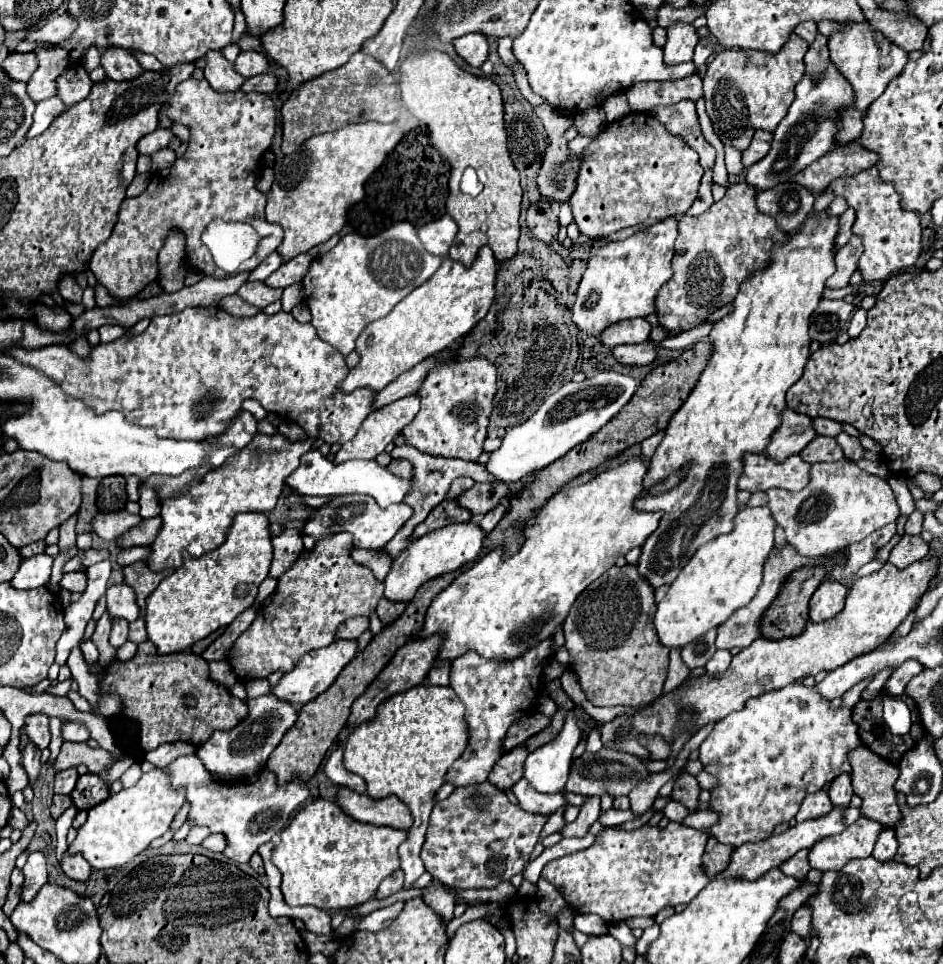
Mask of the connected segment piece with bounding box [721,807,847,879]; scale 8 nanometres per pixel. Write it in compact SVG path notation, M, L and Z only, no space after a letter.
M833 807L827 815L817 817L817 819L807 819L803 823L797 823L795 827L789 827L787 831L779 833L779 835L771 835L765 841L757 841L757 843L745 843L741 847L735 849L729 867L721 873L721 877L745 877L745 879L757 879L763 873L767 873L773 867L779 867L783 861L787 861L789 857L793 857L797 851L801 849L811 849L817 841L821 841L823 837L829 835L837 835L845 829L845 811L847 807Z

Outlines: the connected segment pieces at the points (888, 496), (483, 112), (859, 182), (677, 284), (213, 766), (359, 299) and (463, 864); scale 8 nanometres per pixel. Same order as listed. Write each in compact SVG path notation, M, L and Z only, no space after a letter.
M849 459L813 463L807 487L801 491L769 489L767 497L777 525L787 533L787 543L803 557L823 557L841 551L899 517L899 507L889 483L859 469L857 463Z
M437 49L411 51L401 63L399 73L403 105L413 117L429 127L431 143L449 159L451 165L447 213L455 219L458 233L449 257L455 261L473 261L481 245L489 245L497 261L513 257L519 237L521 185L519 173L507 153L503 97L499 85L489 77L467 73L447 53Z
M867 169L867 173L859 173L849 179L837 179L829 185L835 195L843 195L857 211L857 219L853 225L853 233L863 237L863 255L859 259L859 271L865 281L885 281L893 271L911 267L921 253L921 225L919 217L913 211L905 211L899 203L893 185L885 183L877 169Z
M749 183L731 185L721 201L697 217L683 215L675 241L673 277L657 293L659 323L675 335L705 323L715 309L733 301L747 273L767 265L769 249L781 241L785 233L777 229L773 217L757 211L755 189Z
M273 693L261 695L257 699L247 699L247 705L249 705L247 719L243 719L231 731L213 733L211 739L199 747L197 755L203 761L203 765L221 779L249 777L253 773L263 771L273 749L279 745L289 727L297 721L297 707L285 703L283 699L277 699Z
M409 221L395 223L371 237L349 233L331 251L313 259L303 279L305 303L313 315L311 325L323 341L349 355L365 325L385 317L409 291L425 283L441 261L443 257L425 251L415 225Z
M487 781L479 785L457 787L447 799L439 801L433 807L425 843L421 849L421 859L427 873L431 873L437 881L451 889L493 889L525 869L545 821L547 817L541 817L539 813L527 813L519 805L509 803L507 795L503 791L497 791L495 785Z

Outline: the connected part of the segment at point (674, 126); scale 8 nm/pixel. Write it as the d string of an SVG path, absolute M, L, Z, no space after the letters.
M681 99L679 103L673 103L673 105L657 105L657 109L653 109L653 115L657 117L659 123L665 125L665 129L671 135L681 137L691 149L695 149L699 153L703 169L713 167L715 149L705 141L705 137L701 133L693 101Z

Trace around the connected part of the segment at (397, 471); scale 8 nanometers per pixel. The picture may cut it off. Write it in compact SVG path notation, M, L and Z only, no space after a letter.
M391 459L391 463L387 465L387 471L401 477L401 479L411 479L413 475L413 469L411 469L411 463L409 461L401 461L401 459Z

